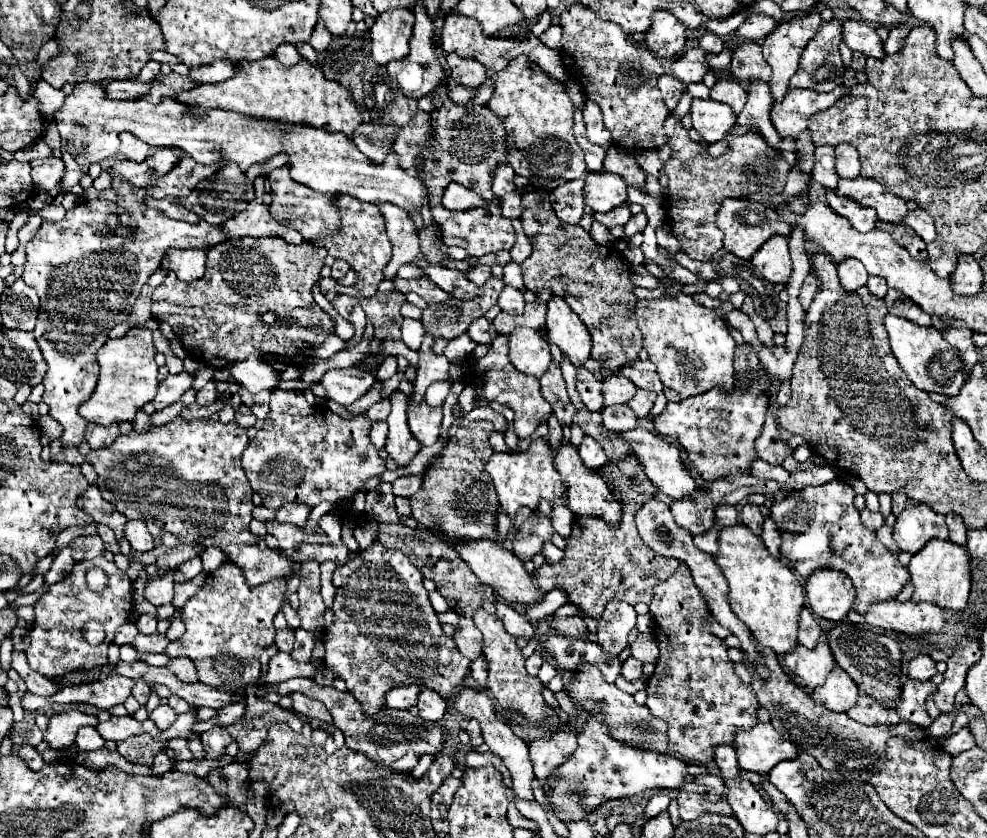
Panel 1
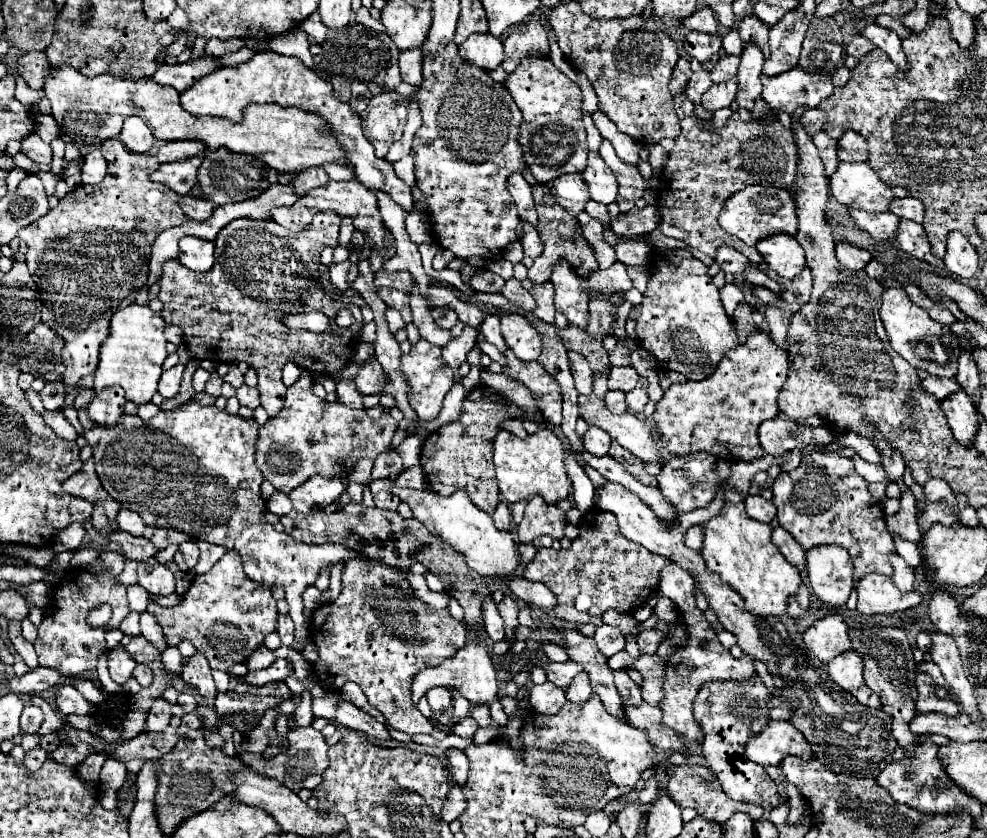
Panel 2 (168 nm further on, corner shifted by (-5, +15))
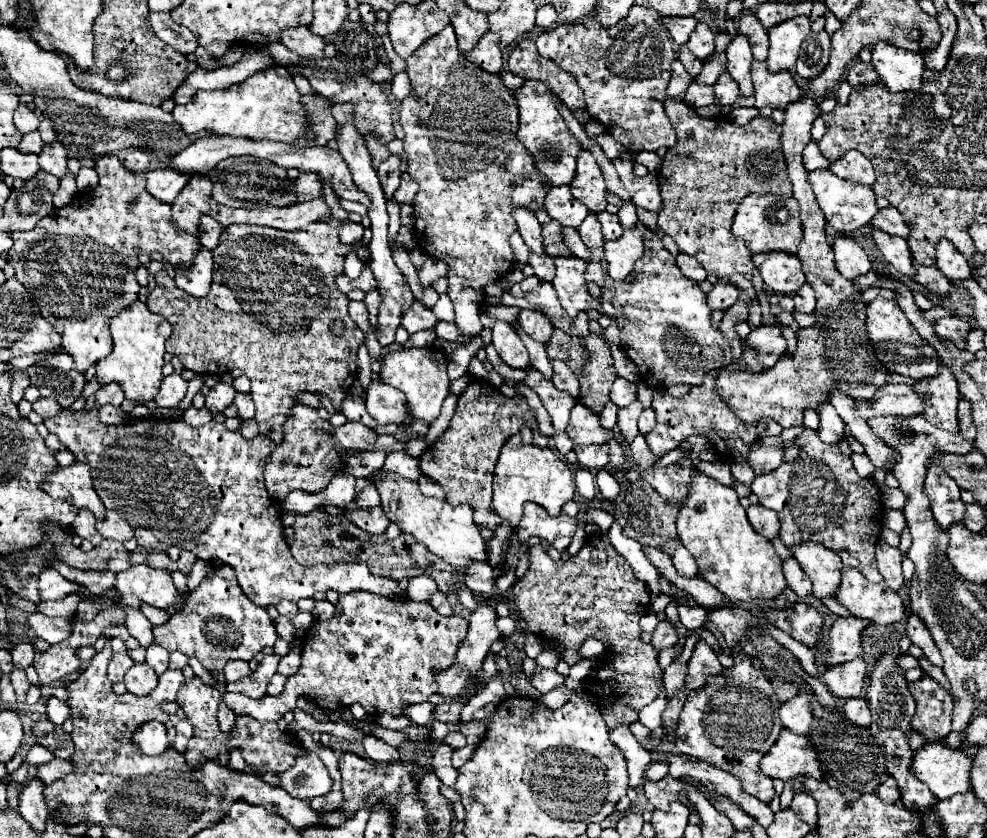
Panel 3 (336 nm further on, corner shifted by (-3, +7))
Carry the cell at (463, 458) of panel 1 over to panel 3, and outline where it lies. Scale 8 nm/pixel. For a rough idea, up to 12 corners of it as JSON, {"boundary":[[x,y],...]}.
{"boundary":[[471,378],[457,412],[419,458],[447,502],[491,522],[503,444],[537,428],[517,392]]}

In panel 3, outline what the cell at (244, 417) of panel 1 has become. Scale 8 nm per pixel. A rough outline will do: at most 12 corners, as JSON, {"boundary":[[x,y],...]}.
{"boundary":[[235,394],[237,406],[243,420],[255,416],[255,404],[249,394]]}

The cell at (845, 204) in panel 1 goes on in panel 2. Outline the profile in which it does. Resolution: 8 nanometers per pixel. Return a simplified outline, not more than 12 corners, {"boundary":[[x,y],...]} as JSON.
{"boundary":[[851,210],[857,228],[873,238],[895,240],[899,218],[893,212]]}

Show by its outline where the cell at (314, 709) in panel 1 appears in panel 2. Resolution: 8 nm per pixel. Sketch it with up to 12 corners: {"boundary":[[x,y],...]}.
{"boundary":[[343,698],[337,702],[337,722],[379,740],[389,732],[367,712]]}

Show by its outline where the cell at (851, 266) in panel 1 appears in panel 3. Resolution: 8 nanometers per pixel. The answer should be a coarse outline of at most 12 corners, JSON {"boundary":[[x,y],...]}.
{"boundary":[[839,236],[831,248],[845,278],[871,270],[869,256],[853,240]]}

